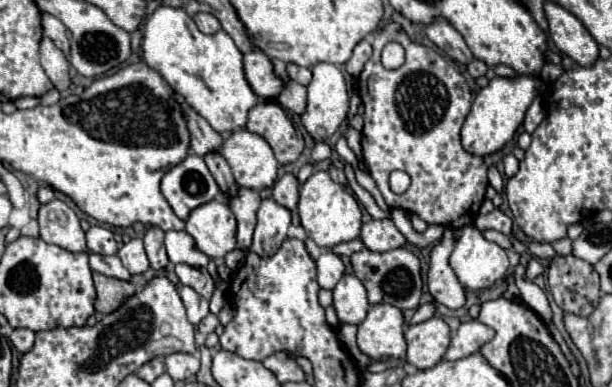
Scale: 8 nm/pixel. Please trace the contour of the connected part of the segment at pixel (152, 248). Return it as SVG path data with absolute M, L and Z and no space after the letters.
M159 227L147 229L147 233L143 237L149 263L151 263L151 267L155 271L161 271L161 269L165 269L169 265L169 259L167 259L167 253L165 253L165 245L163 245L163 237L165 237L165 233Z

